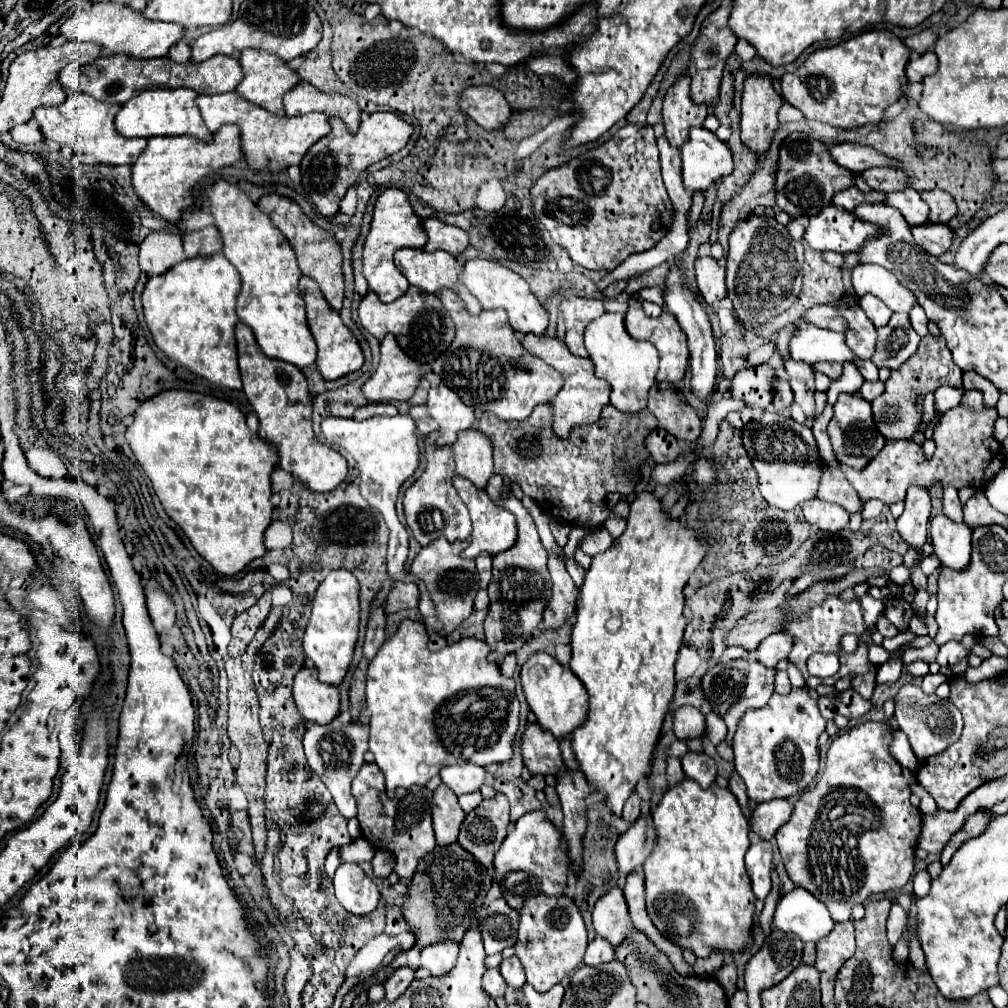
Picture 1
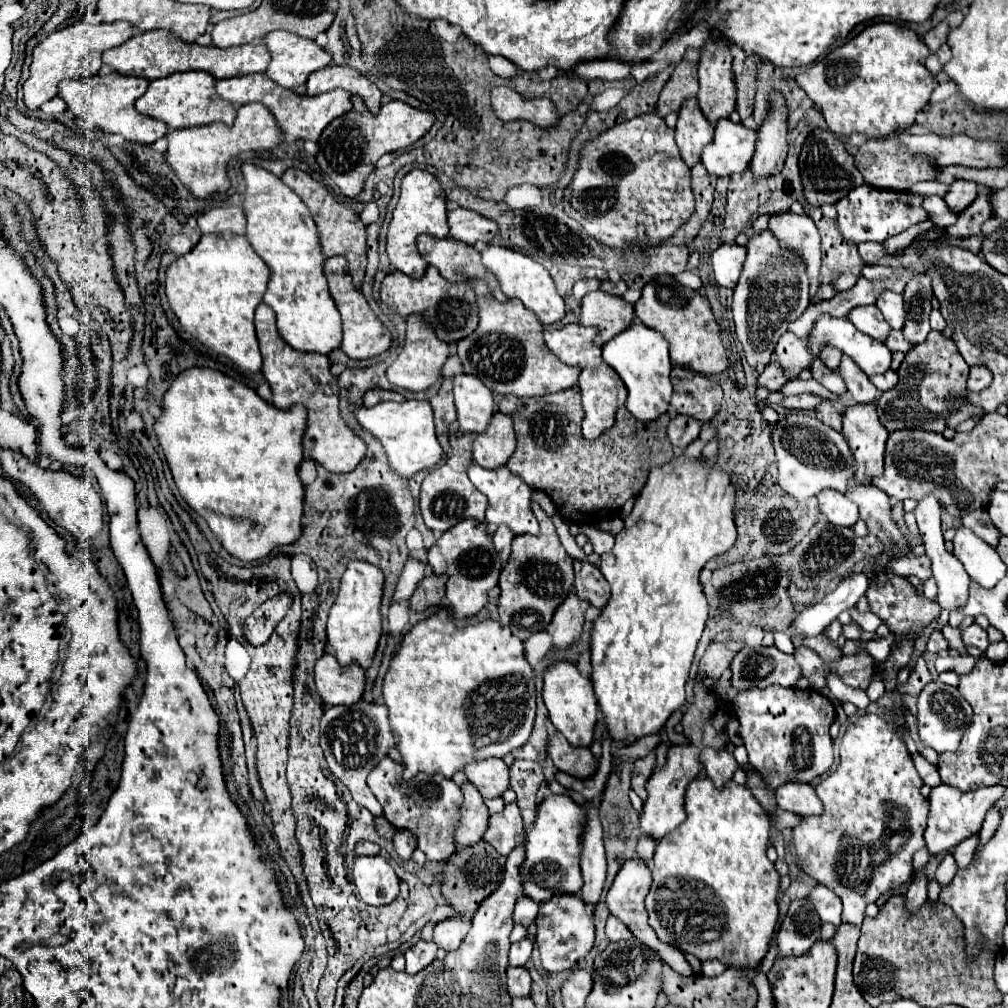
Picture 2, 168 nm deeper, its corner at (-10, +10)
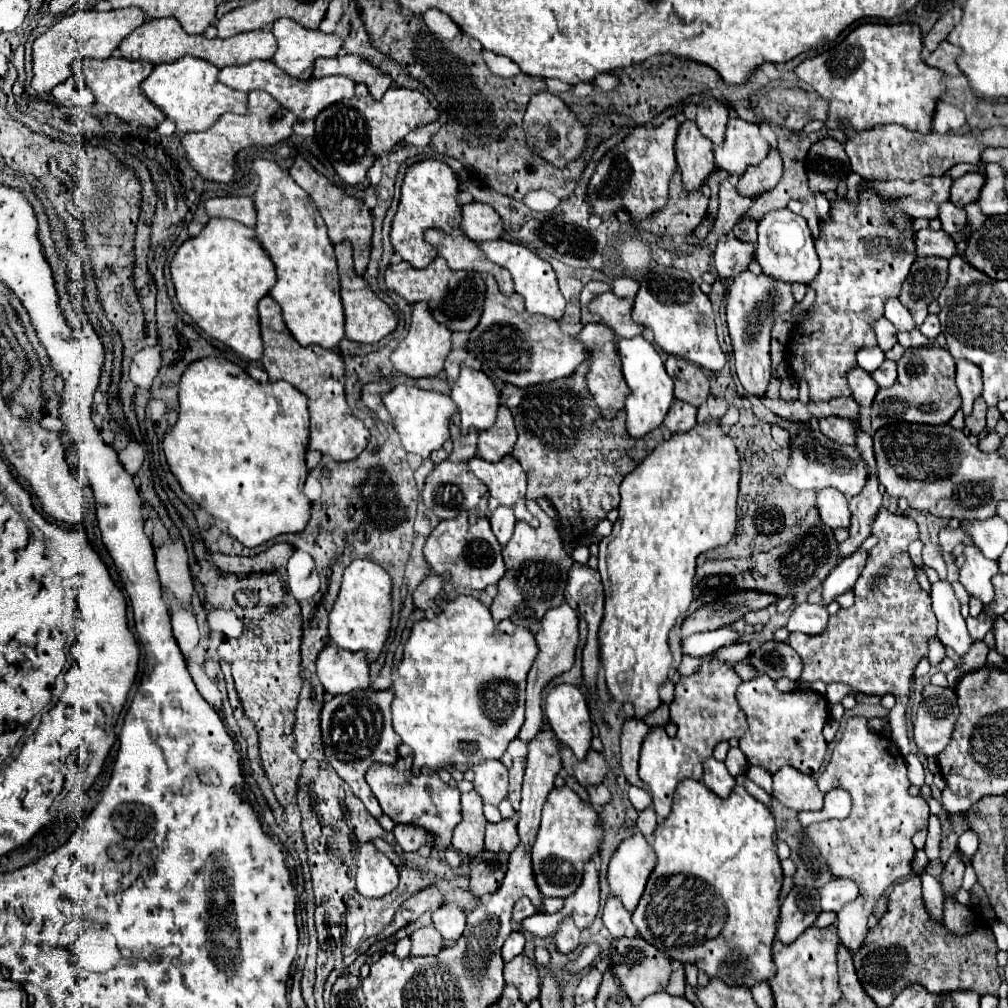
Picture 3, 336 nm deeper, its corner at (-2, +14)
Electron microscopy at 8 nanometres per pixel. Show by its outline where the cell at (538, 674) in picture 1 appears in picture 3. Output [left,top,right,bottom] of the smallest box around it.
[546,684,592,758]

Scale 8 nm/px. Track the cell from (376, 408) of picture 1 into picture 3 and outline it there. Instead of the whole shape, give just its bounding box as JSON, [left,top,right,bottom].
[362,382,392,424]

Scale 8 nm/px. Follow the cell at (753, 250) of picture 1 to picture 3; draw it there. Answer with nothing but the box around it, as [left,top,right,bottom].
[726,272,794,396]

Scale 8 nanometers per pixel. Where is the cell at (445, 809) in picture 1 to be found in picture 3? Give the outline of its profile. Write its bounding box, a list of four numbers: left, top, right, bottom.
[454,790,488,856]

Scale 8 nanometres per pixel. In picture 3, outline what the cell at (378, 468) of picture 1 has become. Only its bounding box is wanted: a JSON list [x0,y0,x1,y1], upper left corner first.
[382,384,458,458]

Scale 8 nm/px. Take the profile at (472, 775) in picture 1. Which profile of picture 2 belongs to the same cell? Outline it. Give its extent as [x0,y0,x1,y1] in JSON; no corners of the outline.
[464,758,508,798]

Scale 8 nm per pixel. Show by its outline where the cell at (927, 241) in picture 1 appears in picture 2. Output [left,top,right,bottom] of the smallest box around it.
[944,188,992,238]

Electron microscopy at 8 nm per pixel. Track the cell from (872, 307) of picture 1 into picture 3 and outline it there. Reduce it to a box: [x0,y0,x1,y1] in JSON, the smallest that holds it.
[884,298,914,332]

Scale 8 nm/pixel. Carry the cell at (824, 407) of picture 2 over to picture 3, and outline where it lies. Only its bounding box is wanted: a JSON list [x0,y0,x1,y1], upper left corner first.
[820,418,856,446]

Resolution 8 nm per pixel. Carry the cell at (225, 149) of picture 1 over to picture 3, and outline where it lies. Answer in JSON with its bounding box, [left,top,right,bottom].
[182,90,298,182]

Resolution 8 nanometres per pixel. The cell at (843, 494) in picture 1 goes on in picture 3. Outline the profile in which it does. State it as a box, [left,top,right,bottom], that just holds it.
[788,508,936,756]

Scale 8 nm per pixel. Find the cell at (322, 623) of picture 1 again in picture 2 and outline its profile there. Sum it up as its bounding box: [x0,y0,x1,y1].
[326,560,384,670]

